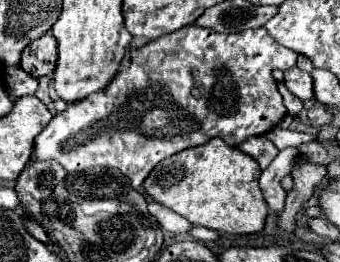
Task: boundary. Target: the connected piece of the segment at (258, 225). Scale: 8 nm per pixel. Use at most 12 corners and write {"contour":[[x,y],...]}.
{"contour":[[215,138],[143,182],[193,226],[263,228],[251,156]]}

